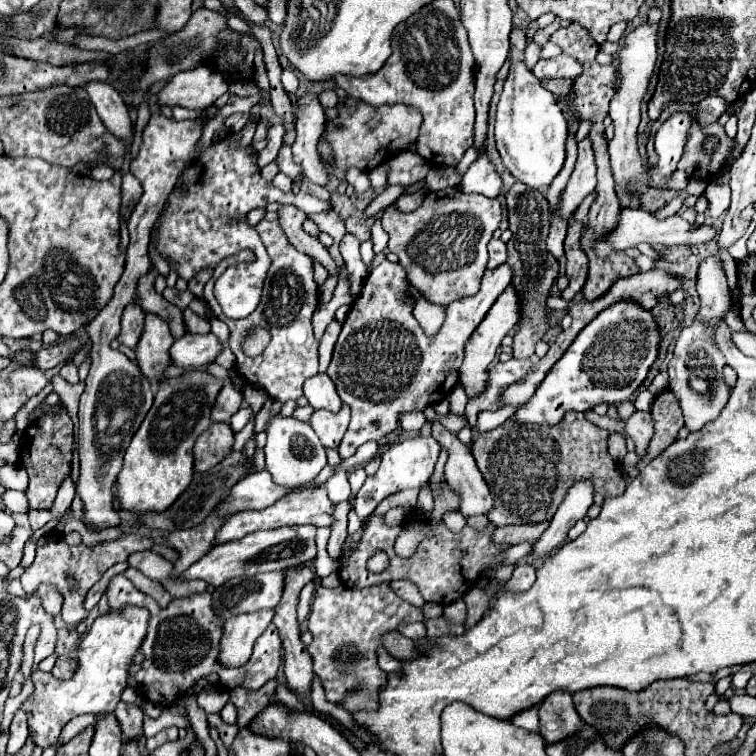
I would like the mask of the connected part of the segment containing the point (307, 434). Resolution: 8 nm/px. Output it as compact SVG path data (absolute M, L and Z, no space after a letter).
M276 414L268 420L264 432L268 436L268 442L264 446L266 470L272 474L276 484L280 484L284 488L304 486L304 484L312 482L316 478L316 474L324 468L324 464L326 464L324 446L320 444L320 440L316 438L316 432L312 430L312 426L308 422L302 422L294 416Z

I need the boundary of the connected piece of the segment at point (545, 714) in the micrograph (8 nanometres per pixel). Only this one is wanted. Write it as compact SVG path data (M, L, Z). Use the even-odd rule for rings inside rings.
M564 690L552 692L544 704L540 704L540 734L546 742L558 742L582 726L582 718L576 714L572 694Z

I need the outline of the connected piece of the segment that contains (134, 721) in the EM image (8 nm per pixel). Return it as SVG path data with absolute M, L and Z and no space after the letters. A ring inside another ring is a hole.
M120 702L116 706L114 714L116 714L116 718L122 726L122 732L124 732L126 740L134 740L134 738L142 736L142 710L138 708L138 704Z

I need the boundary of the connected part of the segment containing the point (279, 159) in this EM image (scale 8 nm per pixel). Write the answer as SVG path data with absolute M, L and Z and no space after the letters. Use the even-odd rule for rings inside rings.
M282 146L282 148L280 148L280 152L278 152L278 156L276 156L276 164L278 164L280 172L284 172L286 176L290 176L290 178L302 178L300 168L298 168L298 166L294 164L294 160L292 160L290 146Z

